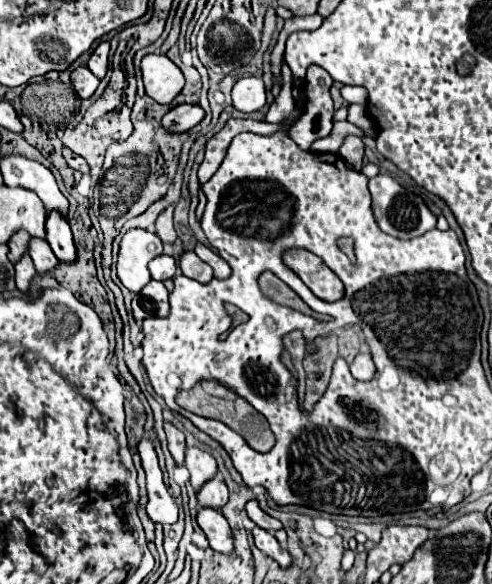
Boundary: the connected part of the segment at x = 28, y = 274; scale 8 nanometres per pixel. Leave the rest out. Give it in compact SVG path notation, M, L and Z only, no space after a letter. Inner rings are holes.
M30 255L22 257L22 261L16 265L16 285L22 293L28 293L30 291L30 283L32 279L36 277L36 269L32 265L32 259Z

